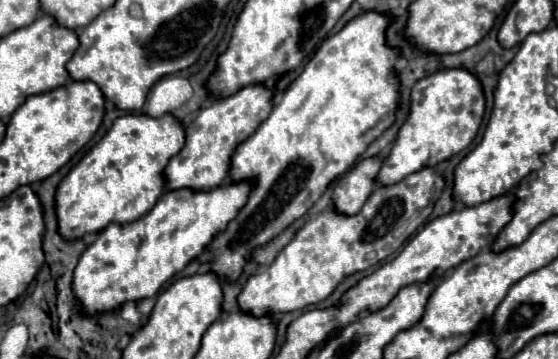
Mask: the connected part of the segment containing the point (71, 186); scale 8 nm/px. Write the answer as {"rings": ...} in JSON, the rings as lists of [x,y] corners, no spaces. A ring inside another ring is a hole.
{"rings":[[[140,114],[140,116],[122,116],[122,118],[118,118],[118,120],[114,120],[114,124],[112,124],[112,128],[108,130],[108,134],[66,174],[66,178],[58,184],[58,188],[56,188],[56,196],[54,196],[54,204],[56,204],[56,218],[58,218],[58,232],[60,232],[60,236],[64,238],[64,240],[78,240],[78,238],[82,238],[84,234],[92,234],[92,232],[100,232],[100,230],[104,230],[108,224],[112,224],[112,222],[116,222],[116,224],[128,224],[128,222],[134,222],[134,220],[138,220],[140,216],[144,216],[144,212],[148,212],[148,208],[152,208],[152,204],[156,204],[156,200],[162,196],[162,192],[164,192],[164,174],[162,174],[162,170],[166,168],[166,164],[168,164],[168,160],[172,158],[172,156],[176,156],[176,152],[180,152],[180,148],[184,146],[184,128],[180,126],[180,122],[174,118],[174,116],[170,116],[170,114],[164,114],[164,116],[160,116],[160,118],[150,118],[150,116],[146,116],[146,114]]]}

